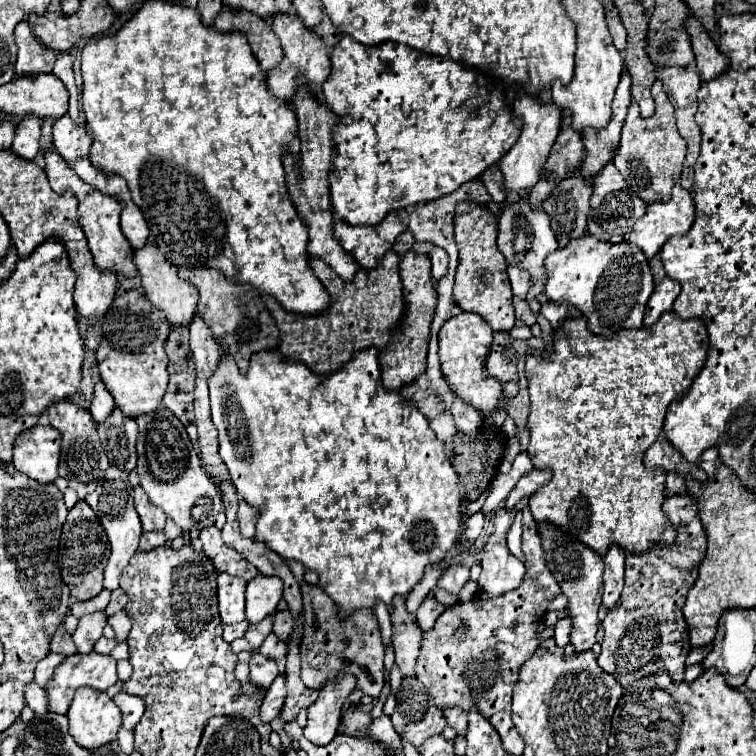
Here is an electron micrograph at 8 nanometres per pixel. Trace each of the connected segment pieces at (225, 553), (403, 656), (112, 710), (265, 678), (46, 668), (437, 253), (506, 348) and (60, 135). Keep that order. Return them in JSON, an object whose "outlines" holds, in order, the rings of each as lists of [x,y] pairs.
{"outlines":[[[[214,525],[202,529],[200,539],[202,539],[202,545],[204,545],[204,553],[214,561],[218,571],[242,577],[244,581],[250,581],[258,575],[258,569],[254,569],[234,547],[228,547],[222,541],[220,529],[216,529]]],[[[396,597],[392,607],[392,647],[396,651],[396,663],[404,677],[414,675],[414,663],[420,653],[422,629],[418,627],[416,615],[406,611],[406,597]]],[[[78,689],[68,711],[70,735],[84,749],[98,747],[116,739],[122,725],[118,705],[102,691]]],[[[254,653],[250,659],[250,679],[256,685],[262,687],[270,687],[270,683],[280,675],[278,665],[274,663],[274,659],[266,659],[260,653]]],[[[48,653],[48,655],[36,665],[36,683],[38,683],[40,687],[44,687],[44,685],[50,681],[50,677],[52,677],[56,665],[60,665],[64,659],[66,659],[66,655]]],[[[434,249],[430,253],[430,259],[432,259],[432,277],[438,281],[448,271],[448,255],[442,249]]],[[[494,331],[494,341],[488,353],[486,369],[490,375],[500,379],[502,383],[506,381],[518,381],[518,369],[516,363],[520,357],[524,357],[530,349],[542,351],[544,341],[538,337],[530,339],[514,339],[508,331]]],[[[64,115],[62,119],[54,121],[52,131],[54,131],[54,147],[64,157],[66,163],[74,165],[74,159],[88,157],[92,137],[82,123],[70,119],[70,115]]]]}

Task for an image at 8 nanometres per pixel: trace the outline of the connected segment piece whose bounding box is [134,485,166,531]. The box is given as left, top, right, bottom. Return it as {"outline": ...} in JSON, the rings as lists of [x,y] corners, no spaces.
{"outline":[[[140,485],[134,489],[134,505],[142,519],[144,531],[162,531],[164,529],[164,521],[166,521],[164,511],[150,503],[148,495],[144,493],[144,489]]]}

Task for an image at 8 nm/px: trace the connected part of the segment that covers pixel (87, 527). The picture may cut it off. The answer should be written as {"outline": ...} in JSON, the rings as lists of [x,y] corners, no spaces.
{"outline":[[[78,501],[68,513],[68,519],[64,523],[62,537],[60,537],[60,553],[58,553],[62,579],[70,587],[72,597],[76,597],[78,601],[88,601],[104,589],[102,579],[104,579],[104,567],[108,557],[110,557],[110,545],[104,527],[100,525],[98,517],[88,507],[88,503]]]}

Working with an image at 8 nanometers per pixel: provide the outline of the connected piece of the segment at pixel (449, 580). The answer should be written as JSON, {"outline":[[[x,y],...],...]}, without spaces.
{"outline":[[[452,565],[438,579],[438,587],[446,589],[450,593],[458,593],[468,579],[470,579],[470,569],[468,567],[464,567],[464,565]]]}

